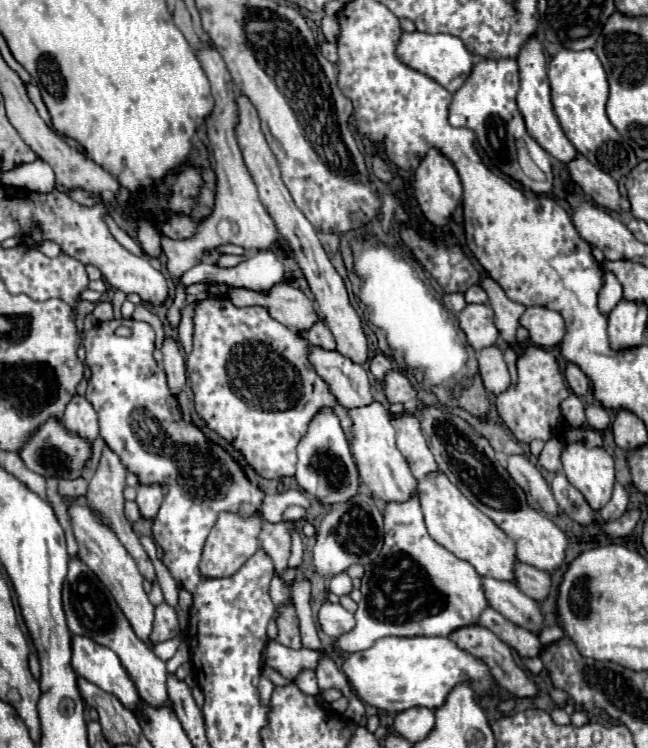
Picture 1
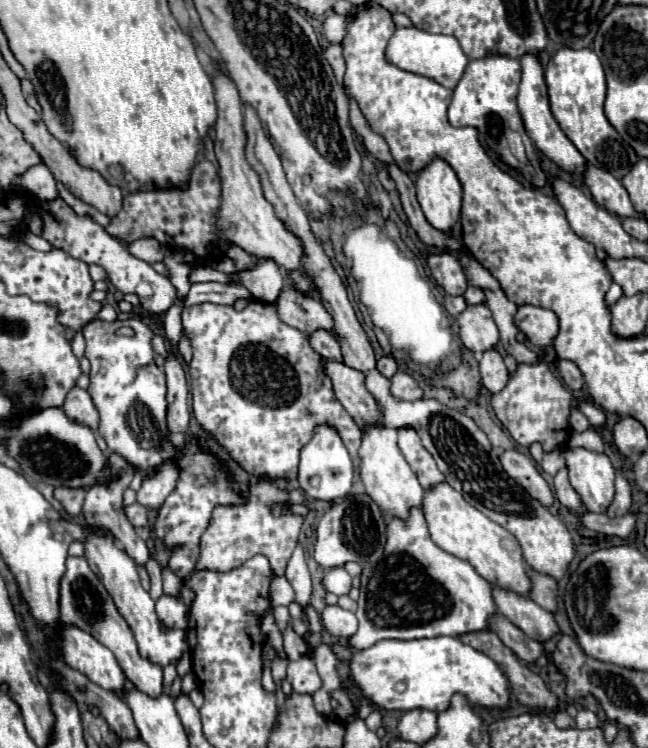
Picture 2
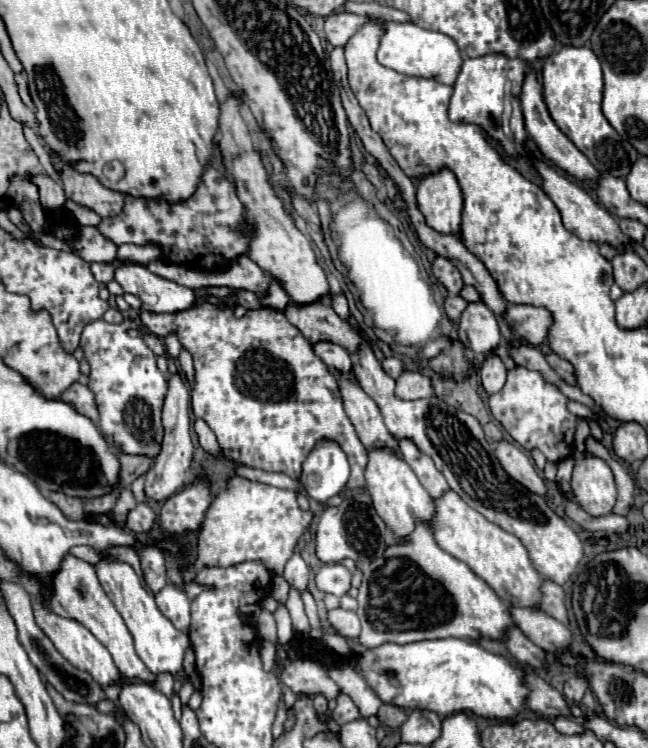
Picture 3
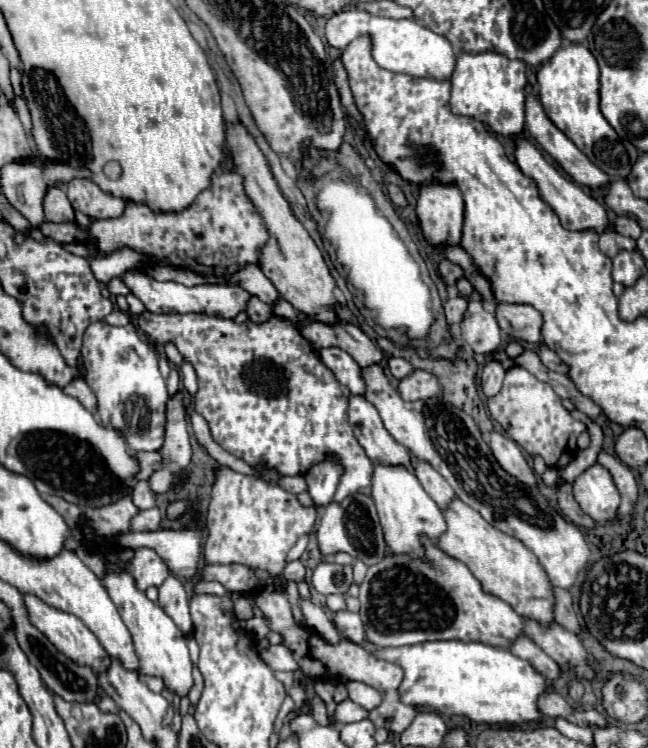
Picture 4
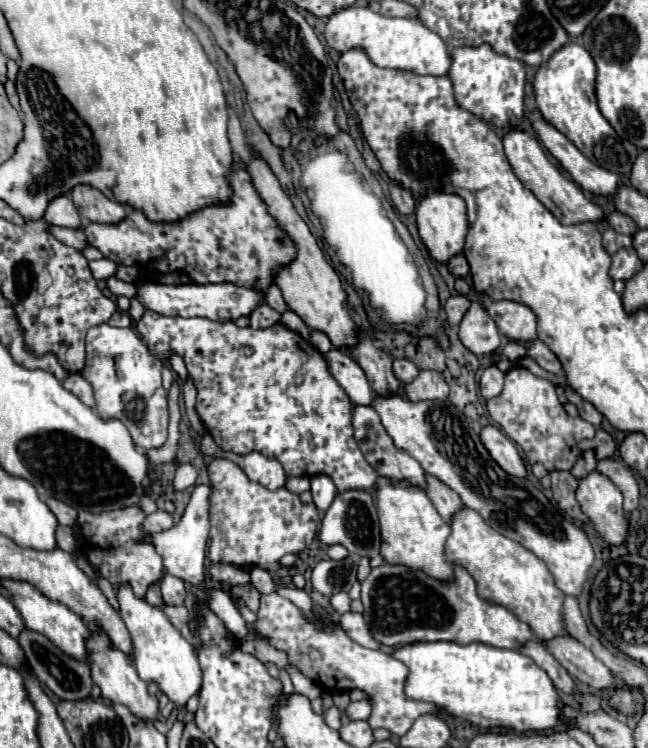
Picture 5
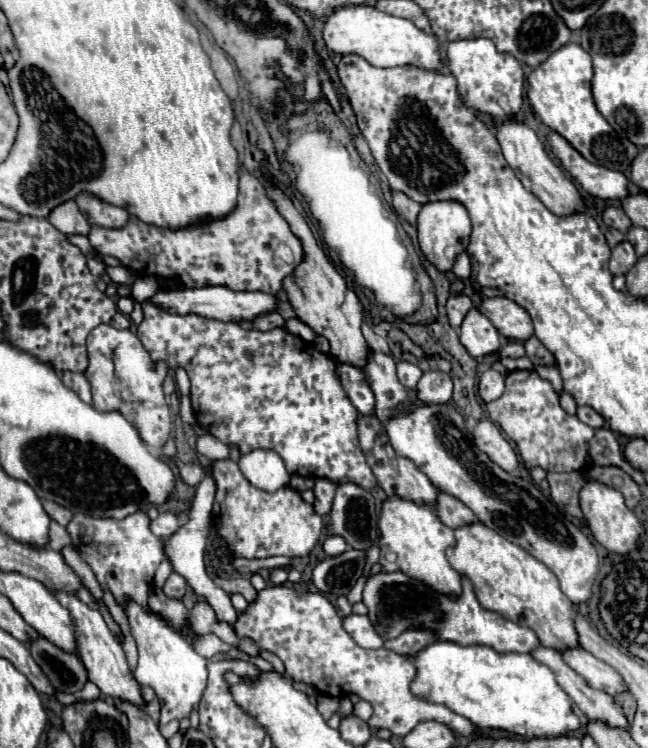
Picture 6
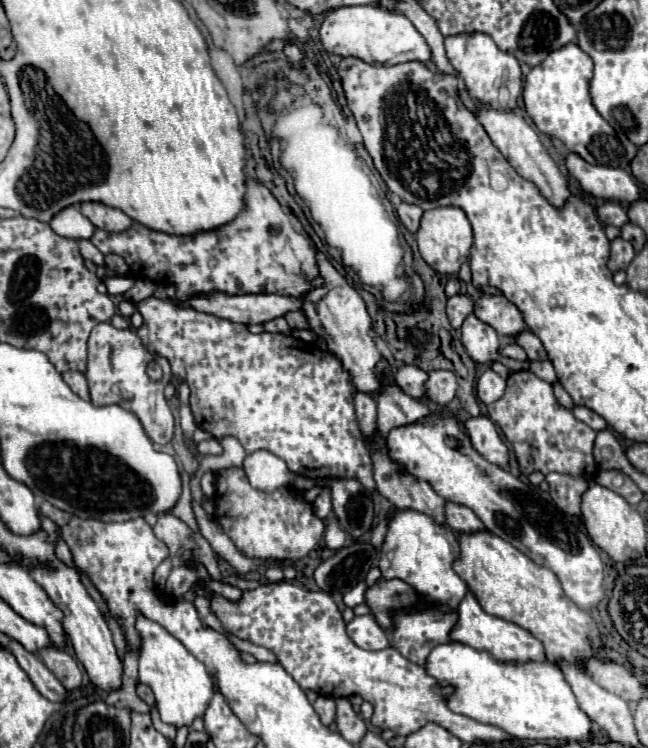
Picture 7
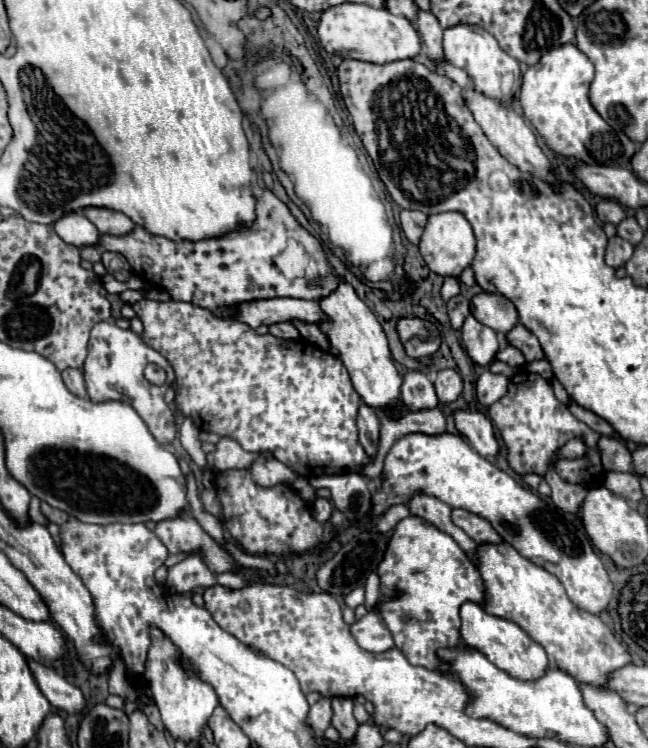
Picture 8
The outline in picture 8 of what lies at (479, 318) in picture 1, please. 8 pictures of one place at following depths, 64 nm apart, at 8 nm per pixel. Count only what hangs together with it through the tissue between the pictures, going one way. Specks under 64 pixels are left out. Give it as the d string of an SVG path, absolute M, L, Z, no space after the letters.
M468 316L462 326L462 346L474 364L488 366L498 352L496 332L480 324L474 316Z

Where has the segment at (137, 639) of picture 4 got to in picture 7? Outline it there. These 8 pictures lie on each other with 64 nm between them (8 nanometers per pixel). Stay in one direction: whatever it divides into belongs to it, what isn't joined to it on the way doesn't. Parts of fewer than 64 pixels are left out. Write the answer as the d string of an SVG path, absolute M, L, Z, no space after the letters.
M136 614L136 632L140 636L138 680L152 688L162 722L174 724L176 728L190 726L196 716L206 712L206 706L212 698L212 678L206 666L196 660L196 656L192 656L166 628L144 618L142 614Z

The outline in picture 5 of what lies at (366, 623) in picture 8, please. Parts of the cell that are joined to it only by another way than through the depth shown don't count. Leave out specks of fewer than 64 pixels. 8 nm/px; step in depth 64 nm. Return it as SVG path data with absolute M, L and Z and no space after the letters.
M346 612L340 616L340 626L344 628L344 632L348 634L348 638L352 638L356 644L364 646L364 648L380 648L380 644L372 638L362 614L356 612Z

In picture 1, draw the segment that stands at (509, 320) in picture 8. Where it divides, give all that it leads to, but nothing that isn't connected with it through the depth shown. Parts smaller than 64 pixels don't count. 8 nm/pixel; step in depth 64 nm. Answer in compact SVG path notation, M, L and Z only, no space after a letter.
M532 306L526 308L524 316L520 318L520 324L528 328L530 340L536 346L542 348L554 348L562 342L564 338L564 318L548 308L542 306Z

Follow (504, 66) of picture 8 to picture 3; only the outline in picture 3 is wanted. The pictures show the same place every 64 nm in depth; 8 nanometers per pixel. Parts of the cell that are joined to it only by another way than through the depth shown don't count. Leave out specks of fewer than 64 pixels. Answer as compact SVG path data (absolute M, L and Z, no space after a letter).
M486 54L480 58L466 58L462 64L462 70L458 74L458 80L454 84L454 94L450 98L450 120L452 122L468 122L478 124L490 140L496 140L508 156L516 156L516 152L510 148L510 140L506 138L502 130L502 116L504 110L510 108L510 130L514 132L516 146L524 146L528 140L528 134L524 130L524 118L520 110L520 88L524 80L524 68L526 64L518 58L508 58L504 54Z

